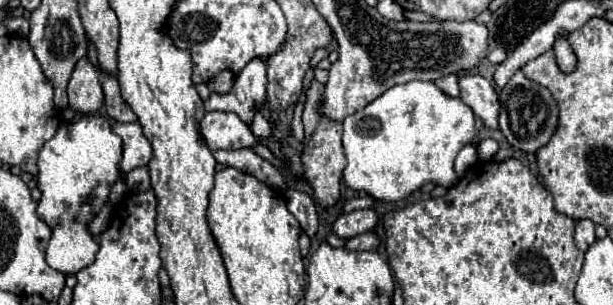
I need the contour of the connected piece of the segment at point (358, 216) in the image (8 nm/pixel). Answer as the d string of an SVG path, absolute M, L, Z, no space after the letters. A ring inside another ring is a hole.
M355 210L349 214L341 214L333 224L333 234L339 238L353 238L357 234L373 230L377 224L377 214L373 210Z

